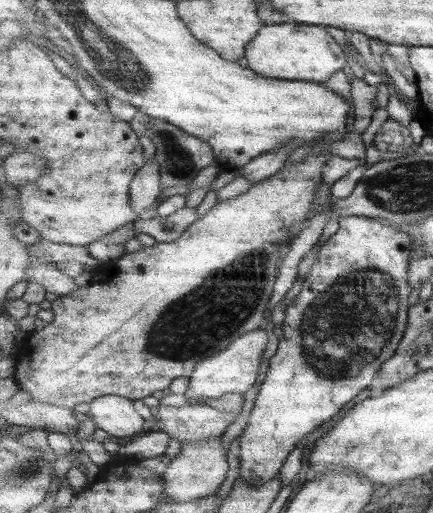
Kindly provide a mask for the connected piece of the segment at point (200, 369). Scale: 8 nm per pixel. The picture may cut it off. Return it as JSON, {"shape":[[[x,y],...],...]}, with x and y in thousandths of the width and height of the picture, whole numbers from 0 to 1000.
{"shape":[[[598,641],[566,651],[515,690],[478,700],[457,710],[453,725],[441,735],[439,758],[430,764],[441,788],[473,788],[487,776],[508,776],[513,770],[536,766],[570,766],[580,762],[603,731],[607,694],[626,671],[621,645]]]}

